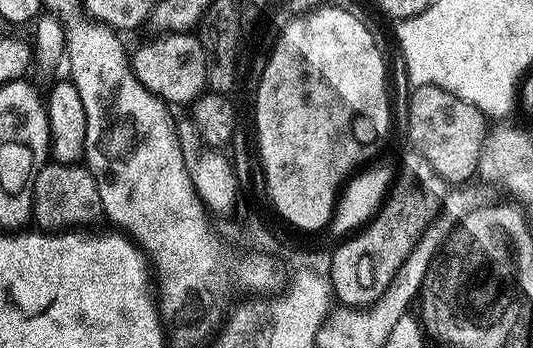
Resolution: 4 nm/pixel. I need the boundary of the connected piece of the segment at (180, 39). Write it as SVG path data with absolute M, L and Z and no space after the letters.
M169 32L157 35L157 40L148 40L135 53L130 56L132 72L161 100L169 105L191 105L197 96L205 91L208 79L206 78L206 66L210 62L209 57L204 57L204 48L195 40L195 35L186 32Z

